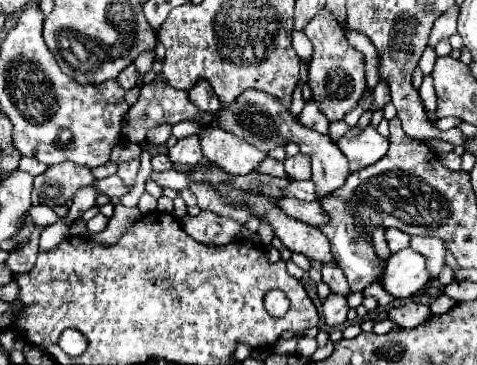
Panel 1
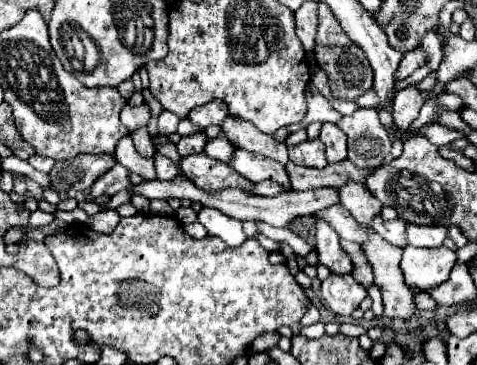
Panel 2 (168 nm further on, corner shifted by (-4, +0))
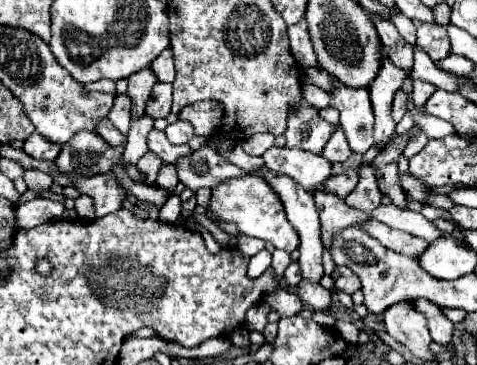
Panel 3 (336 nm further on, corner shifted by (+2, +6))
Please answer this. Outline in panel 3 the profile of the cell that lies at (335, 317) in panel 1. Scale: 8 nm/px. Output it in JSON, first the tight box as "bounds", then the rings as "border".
{"bounds":[333,267,361,295],"border":[[[335,267],[333,279],[335,279],[335,291],[345,291],[353,295],[355,291],[361,289],[361,283],[357,281],[355,273],[349,267]]]}

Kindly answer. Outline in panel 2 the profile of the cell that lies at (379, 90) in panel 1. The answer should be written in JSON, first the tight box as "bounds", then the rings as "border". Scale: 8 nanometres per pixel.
{"bounds":[395,47,427,79],"border":[[[417,47],[415,51],[407,51],[407,55],[403,55],[403,59],[401,59],[399,71],[395,73],[397,79],[405,79],[405,77],[409,77],[415,69],[423,67],[425,61],[427,61],[427,57],[425,57],[425,51],[423,51],[421,47]]]}

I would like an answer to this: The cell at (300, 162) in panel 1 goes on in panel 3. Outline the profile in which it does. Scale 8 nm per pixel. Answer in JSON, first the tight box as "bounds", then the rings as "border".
{"bounds":[287,99,337,153],"border":[[[301,99],[301,111],[297,111],[293,117],[289,117],[287,123],[287,147],[297,147],[309,153],[321,153],[325,147],[329,133],[333,133],[337,125],[329,125],[319,117],[319,113]]]}

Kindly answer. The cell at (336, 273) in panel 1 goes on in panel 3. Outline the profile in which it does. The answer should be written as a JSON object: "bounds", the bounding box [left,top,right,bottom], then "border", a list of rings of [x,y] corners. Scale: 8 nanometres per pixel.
{"bounds":[315,191,369,249],"border":[[[323,191],[315,193],[315,205],[321,219],[321,239],[325,249],[331,249],[333,239],[339,237],[339,233],[345,227],[351,227],[357,221],[369,219],[365,217],[365,213],[357,213],[357,209],[345,205],[343,199],[337,199],[335,195],[329,195]]]}

